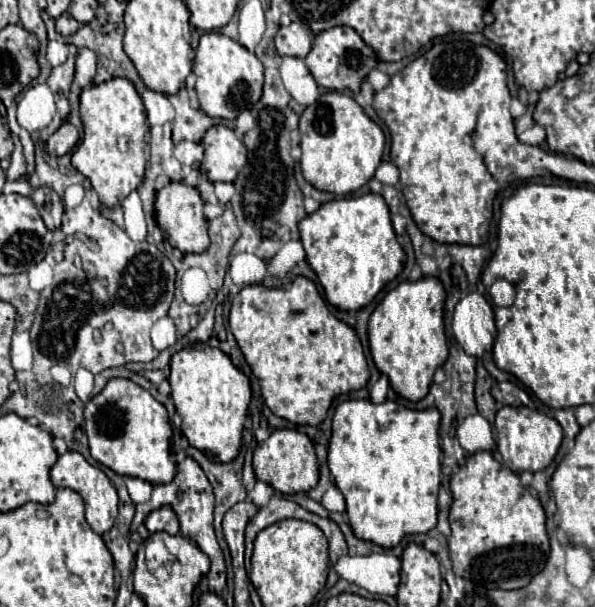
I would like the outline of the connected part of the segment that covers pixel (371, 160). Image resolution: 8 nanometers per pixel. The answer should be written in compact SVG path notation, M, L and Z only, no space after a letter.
M325 92L315 104L307 106L299 120L301 132L301 170L315 188L339 196L351 194L367 184L381 164L385 136L383 130L363 112L363 108L347 94Z

